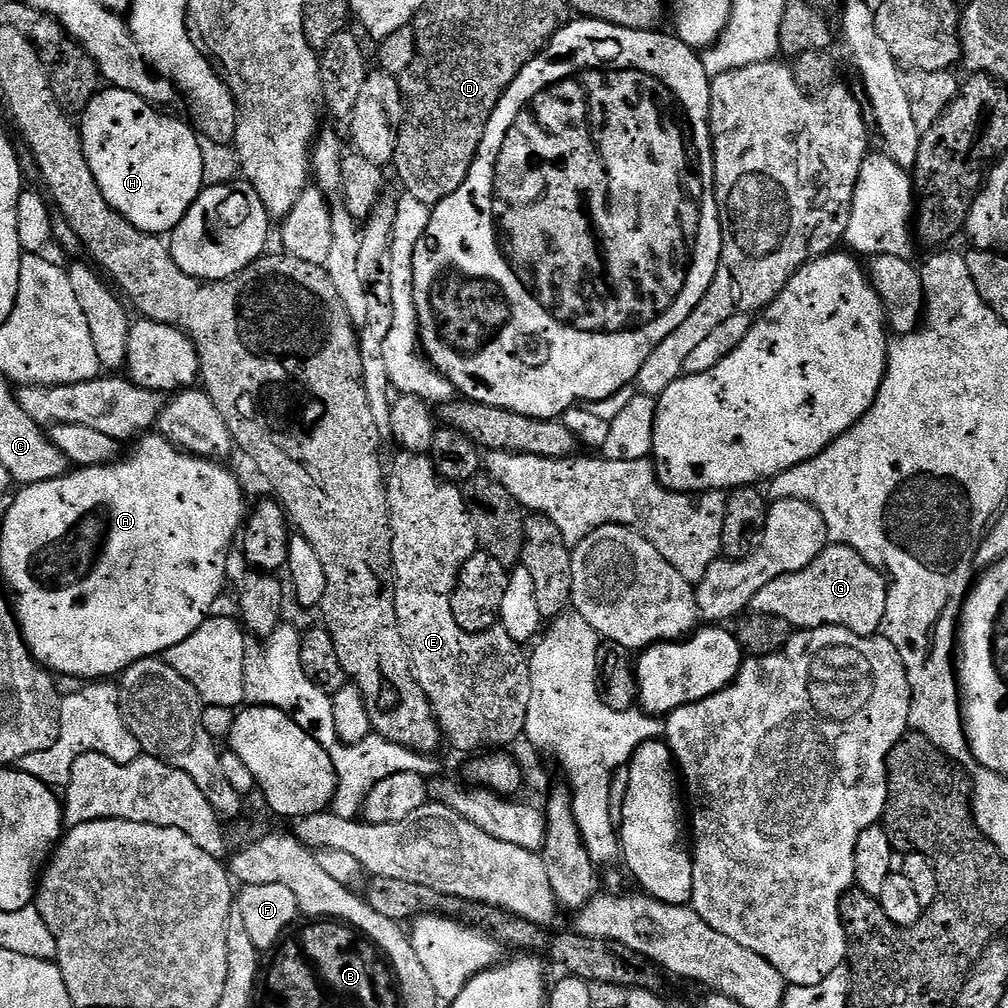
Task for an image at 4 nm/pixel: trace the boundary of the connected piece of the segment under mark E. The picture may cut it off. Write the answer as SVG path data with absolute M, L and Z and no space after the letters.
M403 450L397 451L397 453L397 456L392 460L392 464L390 460L390 467L386 472L388 513L390 514L390 522L392 523L392 571L396 585L396 617L398 618L398 630L402 634L404 644L408 647L408 657L412 659L412 673L418 682L418 686L422 686L422 690L434 710L436 721L440 723L441 737L446 741L446 744L449 744L452 748L457 748L460 752L472 752L468 754L480 754L485 750L507 749L509 747L507 744L512 744L516 739L521 739L524 736L526 706L530 706L528 656L524 652L525 649L517 644L514 638L510 638L510 634L506 634L504 628L497 626L485 632L470 634L469 632L463 632L458 626L458 622L454 622L454 614L450 610L452 591L456 585L460 567L478 550L476 531L472 525L472 516L468 513L463 491L457 485L449 484L448 481L440 477L431 455L423 452L405 452Z

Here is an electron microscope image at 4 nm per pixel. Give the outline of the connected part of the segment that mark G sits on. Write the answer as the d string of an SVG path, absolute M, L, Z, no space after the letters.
M832 544L810 566L762 586L754 594L750 608L753 612L786 618L796 630L842 626L859 636L875 636L884 627L888 586L884 573L870 566L862 554L841 544Z

